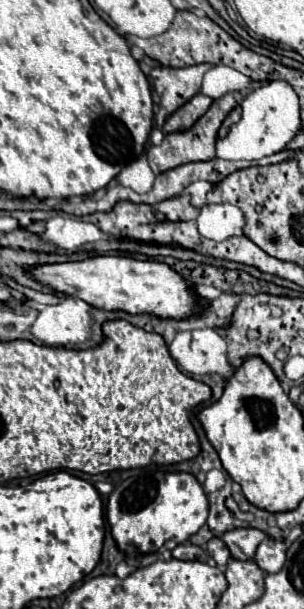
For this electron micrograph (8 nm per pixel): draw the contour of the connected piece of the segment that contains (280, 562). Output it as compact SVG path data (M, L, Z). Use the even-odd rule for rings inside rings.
M266 538L254 556L254 562L266 572L266 574L274 574L284 566L286 560L286 546L284 540L274 540L274 538Z

